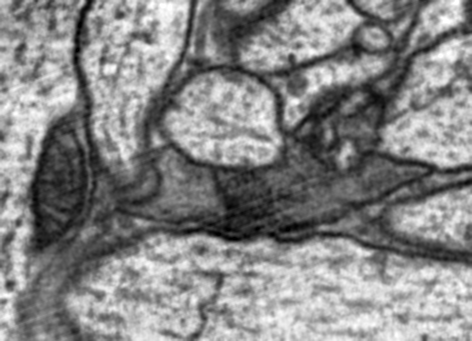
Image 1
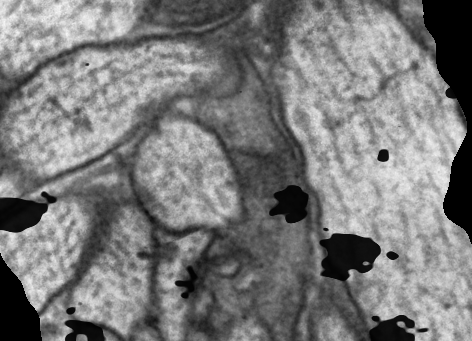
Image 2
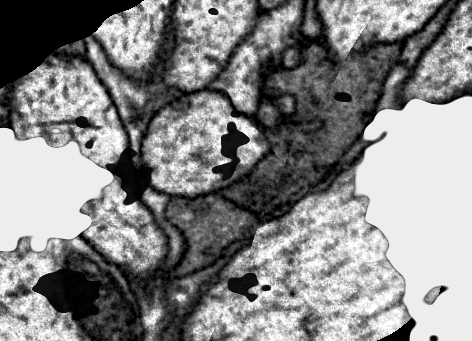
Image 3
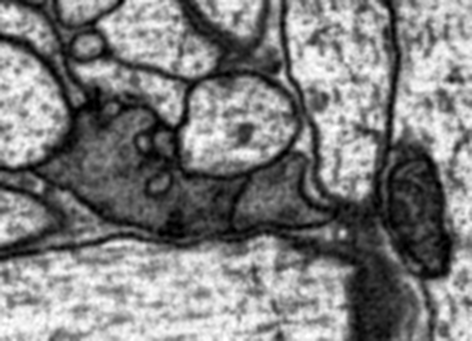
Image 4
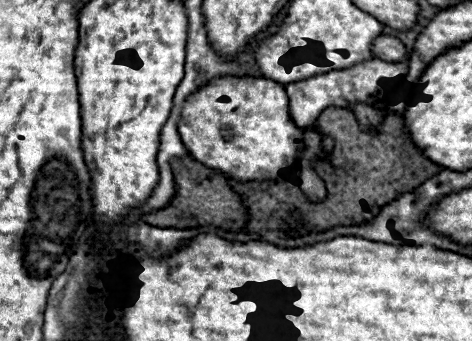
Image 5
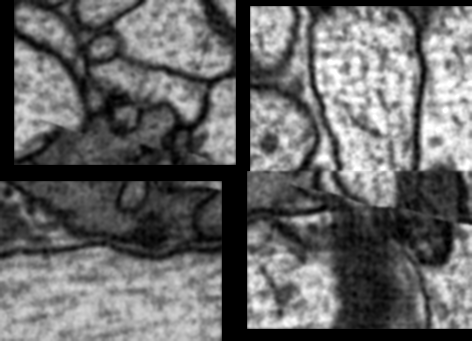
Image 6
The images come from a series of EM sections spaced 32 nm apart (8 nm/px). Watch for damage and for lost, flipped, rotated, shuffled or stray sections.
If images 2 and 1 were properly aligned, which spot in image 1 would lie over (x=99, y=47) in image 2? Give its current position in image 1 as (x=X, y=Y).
(x=80, y=73)

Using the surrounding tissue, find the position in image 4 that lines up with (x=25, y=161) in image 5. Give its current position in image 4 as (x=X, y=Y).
(x=446, y=161)

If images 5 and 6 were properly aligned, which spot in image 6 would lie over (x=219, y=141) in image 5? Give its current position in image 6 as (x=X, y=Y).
(x=277, y=150)

